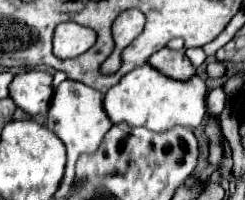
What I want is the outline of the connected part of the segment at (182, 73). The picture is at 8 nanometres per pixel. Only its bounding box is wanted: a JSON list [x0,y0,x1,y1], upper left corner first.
[148,47,196,81]

